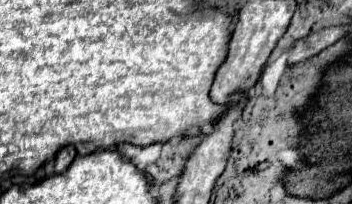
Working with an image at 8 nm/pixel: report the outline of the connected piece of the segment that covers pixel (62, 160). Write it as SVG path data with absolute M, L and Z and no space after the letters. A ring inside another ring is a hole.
M64 146L58 154L56 154L56 172L62 174L74 160L76 156L76 148L74 146Z

